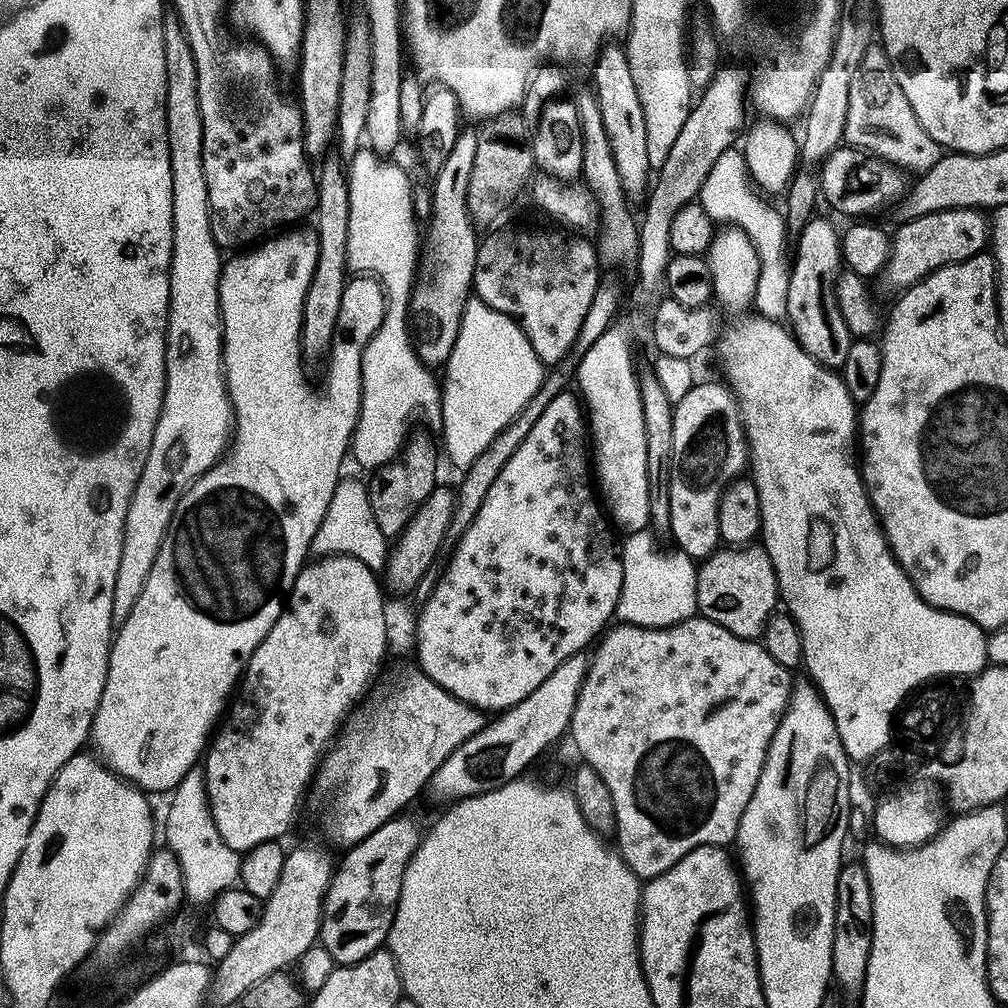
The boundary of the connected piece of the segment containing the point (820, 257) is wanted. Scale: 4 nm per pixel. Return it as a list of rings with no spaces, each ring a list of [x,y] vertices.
[[[813,218],[798,234],[796,261],[791,261],[786,295],[787,323],[796,340],[823,368],[843,369],[854,339],[836,301],[836,279],[842,271],[841,233],[828,220]]]

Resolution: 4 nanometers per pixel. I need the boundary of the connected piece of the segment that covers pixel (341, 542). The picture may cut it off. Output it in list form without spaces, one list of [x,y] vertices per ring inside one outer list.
[[[341,479],[334,490],[334,498],[330,498],[330,506],[326,506],[326,518],[322,518],[322,526],[314,534],[311,551],[317,557],[349,556],[358,558],[373,572],[383,573],[388,563],[390,540],[378,530],[378,522],[374,522],[374,510],[370,508],[368,485],[362,479]]]

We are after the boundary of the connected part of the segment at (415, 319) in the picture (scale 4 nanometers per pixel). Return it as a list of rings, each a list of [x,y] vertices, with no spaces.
[[[470,130],[461,131],[454,142],[454,146],[451,147],[450,154],[447,155],[445,162],[442,163],[441,169],[434,173],[434,179],[436,180],[430,187],[430,221],[432,220],[432,225],[428,228],[428,260],[432,264],[436,264],[432,269],[429,270],[429,276],[424,276],[415,281],[414,287],[412,289],[412,303],[410,305],[410,324],[414,329],[414,347],[418,355],[420,355],[420,360],[423,364],[429,366],[439,366],[447,365],[450,354],[454,350],[454,342],[458,338],[460,333],[460,323],[462,322],[462,314],[464,313],[464,305],[468,303],[470,299],[470,289],[472,288],[472,279],[474,278],[474,266],[476,265],[476,250],[478,247],[478,235],[476,236],[477,227],[471,216],[468,213],[468,191],[470,190],[470,174],[474,171],[474,154],[478,151],[478,138],[476,137],[476,132]]]

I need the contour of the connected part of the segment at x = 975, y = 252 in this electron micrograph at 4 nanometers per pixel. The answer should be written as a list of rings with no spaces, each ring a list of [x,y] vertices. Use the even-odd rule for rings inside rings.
[[[979,208],[938,210],[905,220],[899,226],[901,228],[896,233],[891,233],[890,258],[882,273],[882,280],[895,290],[916,284],[942,266],[981,255],[990,244],[990,220]]]

